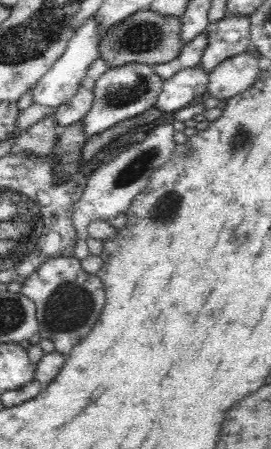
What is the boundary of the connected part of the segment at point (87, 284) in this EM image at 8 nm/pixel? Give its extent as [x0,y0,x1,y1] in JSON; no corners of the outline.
[21,256,106,354]

